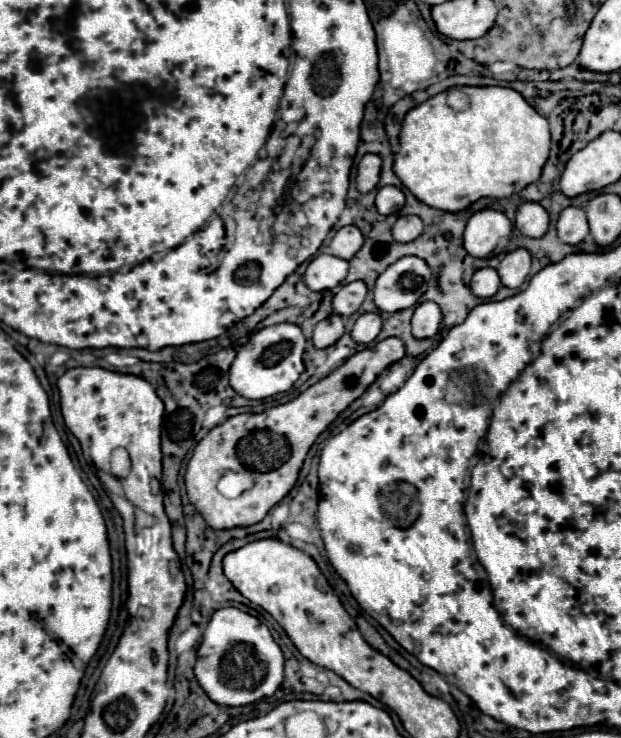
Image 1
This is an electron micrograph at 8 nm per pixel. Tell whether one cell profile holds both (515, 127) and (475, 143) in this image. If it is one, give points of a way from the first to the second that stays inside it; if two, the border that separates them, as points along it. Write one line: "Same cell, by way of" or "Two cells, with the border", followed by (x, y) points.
Same cell, by way of (494, 138)

